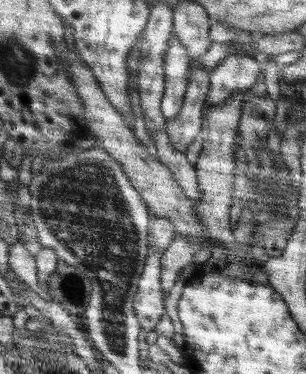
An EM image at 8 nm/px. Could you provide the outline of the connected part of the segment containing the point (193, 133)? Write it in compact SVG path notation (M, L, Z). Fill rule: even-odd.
M197 67L191 74L179 112L166 124L165 131L175 151L185 154L202 127L202 110L208 95L210 73Z

